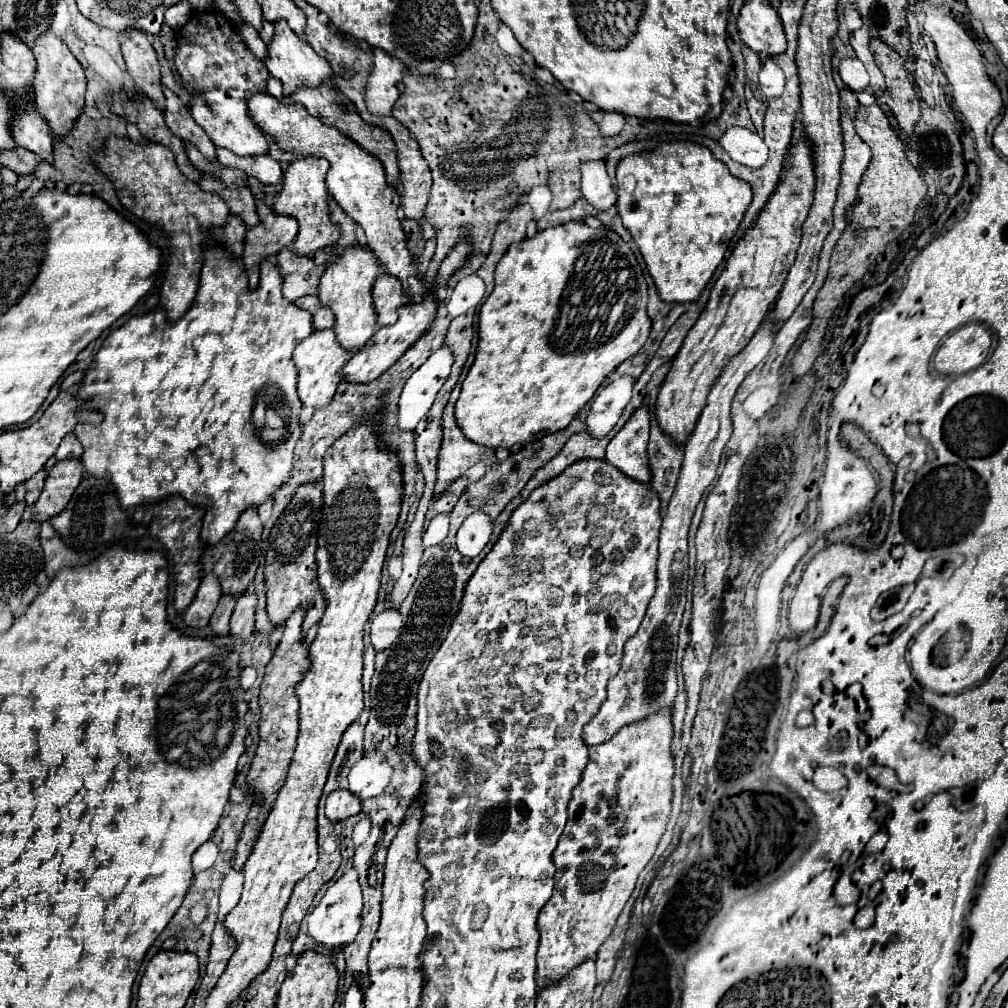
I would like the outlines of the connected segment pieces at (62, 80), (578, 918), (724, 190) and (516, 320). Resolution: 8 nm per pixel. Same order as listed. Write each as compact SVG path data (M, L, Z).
M44 33L40 35L40 39L36 39L32 53L36 57L36 101L40 103L40 113L44 115L44 119L48 119L48 125L52 129L52 135L62 139L72 123L76 121L76 117L82 111L84 105L84 91L86 91L86 77L84 77L84 69L78 63L78 59L72 55L72 51L68 49L68 45L60 39L56 39L52 33Z
M668 709L648 717L646 721L624 727L608 743L590 747L588 767L584 769L580 785L576 785L572 791L572 801L568 805L568 823L554 851L554 893L538 915L538 985L544 985L548 979L558 979L560 975L566 975L570 967L576 967L576 963L594 957L600 945L610 937L616 919L624 909L624 903L634 891L640 871L652 859L668 823L674 777L670 741L672 721Z
M690 141L660 143L652 151L626 155L616 167L616 181L618 215L630 235L634 235L634 241L648 265L660 297L668 303L696 301L722 261L726 245L734 237L738 223L748 203L752 201L748 183L736 179L722 161L714 159L708 147Z
M568 221L556 227L548 227L544 231L538 231L532 239L524 239L520 243L512 243L502 259L496 265L496 287L490 293L490 297L480 307L480 323L478 323L478 349L474 363L462 383L460 397L456 401L456 421L458 427L464 431L468 439L472 439L478 445L496 449L496 447L512 447L514 443L526 443L538 433L554 433L564 429L578 411L592 399L600 383L606 379L608 373L612 373L622 361L630 359L640 351L640 347L646 343L650 335L650 317L646 313L646 301L648 301L648 287L642 273L642 267L638 259L634 257L634 251L628 243L620 239L620 235L608 227L588 227L582 221Z

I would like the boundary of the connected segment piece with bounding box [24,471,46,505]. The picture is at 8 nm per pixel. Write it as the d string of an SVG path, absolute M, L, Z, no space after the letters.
M40 471L40 473L36 473L34 477L30 477L24 483L24 487L26 487L26 505L32 505L38 499L38 495L40 495L40 491L44 487L44 479L46 479L46 473Z

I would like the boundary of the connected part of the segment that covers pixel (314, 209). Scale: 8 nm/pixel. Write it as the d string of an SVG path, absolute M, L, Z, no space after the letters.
M318 157L308 159L296 159L288 165L284 179L282 179L282 191L276 195L274 211L280 215L290 215L298 221L300 229L294 241L294 253L296 255L314 255L320 249L334 247L334 243L340 239L340 227L332 223L330 207L328 207L328 191L326 191L326 173L328 163Z

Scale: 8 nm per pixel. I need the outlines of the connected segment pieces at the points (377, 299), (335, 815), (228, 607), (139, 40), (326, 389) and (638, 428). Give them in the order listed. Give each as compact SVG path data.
M380 275L374 283L374 307L378 311L380 325L394 325L398 321L398 309L404 305L402 283L392 275Z
M338 789L332 791L326 799L326 817L332 823L344 821L348 817L354 817L360 813L360 799L356 799L356 795L352 795L350 791Z
M228 597L220 599L220 603L210 619L210 629L212 629L214 637L224 639L228 635L228 623L230 623L230 615L234 611L234 603L236 603L236 599L228 599Z
M126 31L122 41L122 55L126 59L126 69L132 75L138 89L158 107L164 109L164 93L160 83L160 65L152 43L142 31Z
M332 329L324 331L314 331L308 339L304 339L296 349L294 349L294 363L298 369L298 397L302 405L320 409L330 405L338 383L342 381L340 369L348 361L348 351L338 343L336 335Z
M642 403L626 421L626 425L610 439L606 447L606 459L620 467L628 477L638 481L650 481L648 467L648 433L650 433L650 407Z

